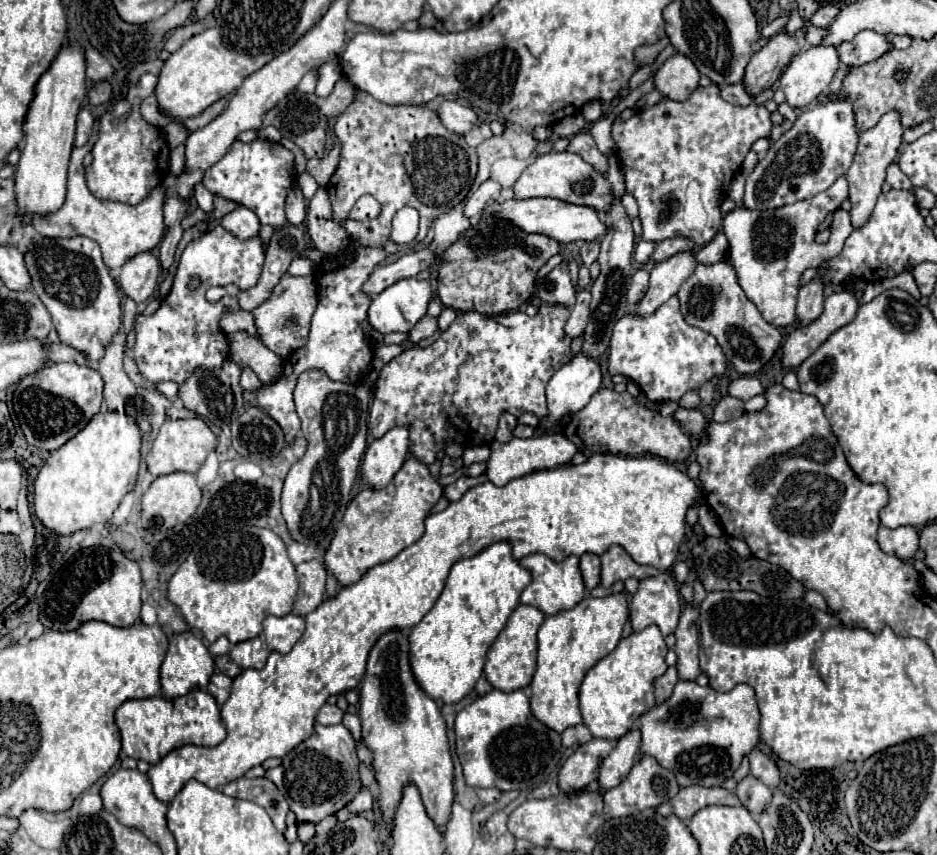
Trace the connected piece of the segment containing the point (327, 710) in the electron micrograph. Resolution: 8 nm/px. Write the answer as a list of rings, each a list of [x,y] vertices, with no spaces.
[[[325,704],[315,716],[315,720],[319,724],[339,724],[341,718],[343,718],[343,712],[337,706],[331,706],[331,704]]]

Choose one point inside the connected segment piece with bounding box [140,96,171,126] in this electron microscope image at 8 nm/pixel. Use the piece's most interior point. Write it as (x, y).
(149, 111)

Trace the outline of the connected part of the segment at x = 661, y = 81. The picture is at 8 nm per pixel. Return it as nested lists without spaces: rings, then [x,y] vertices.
[[[675,54],[655,72],[655,86],[671,100],[687,100],[699,86],[699,78],[697,66],[685,54]]]

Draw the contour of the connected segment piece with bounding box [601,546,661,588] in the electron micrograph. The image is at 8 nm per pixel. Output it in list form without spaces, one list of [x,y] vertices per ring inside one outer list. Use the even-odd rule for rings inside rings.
[[[611,546],[601,556],[601,586],[609,588],[615,580],[627,580],[627,578],[649,578],[657,576],[661,570],[653,566],[641,566],[637,564],[621,546]]]

